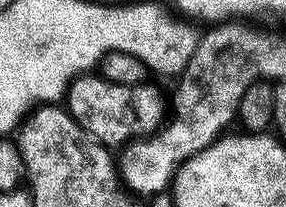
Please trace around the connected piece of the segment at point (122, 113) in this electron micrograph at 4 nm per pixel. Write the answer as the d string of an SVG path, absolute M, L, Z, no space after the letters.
M93 76L73 79L67 91L67 109L71 117L102 146L121 148L134 140L145 140L162 129L166 121L165 98L155 87L150 84L128 86L108 82L100 76L89 77Z

